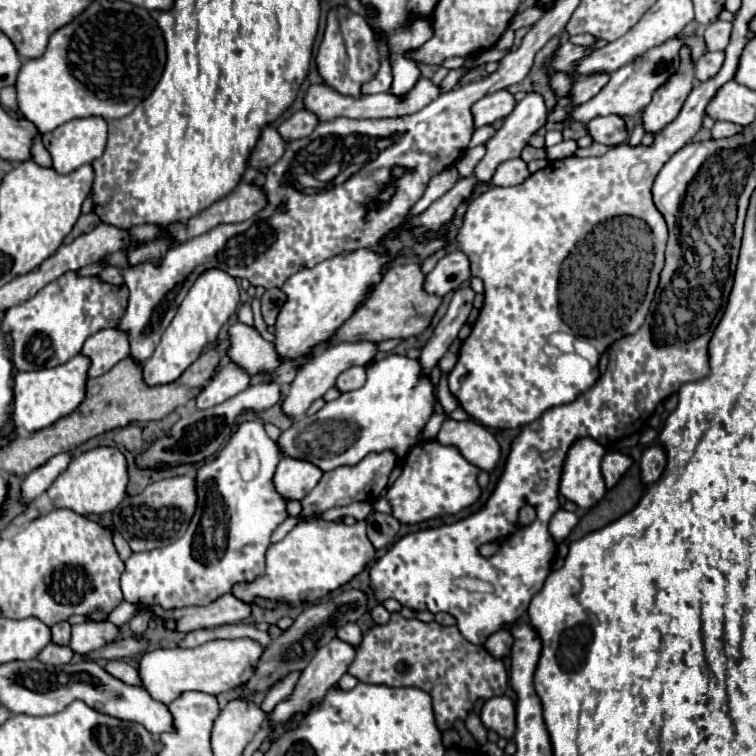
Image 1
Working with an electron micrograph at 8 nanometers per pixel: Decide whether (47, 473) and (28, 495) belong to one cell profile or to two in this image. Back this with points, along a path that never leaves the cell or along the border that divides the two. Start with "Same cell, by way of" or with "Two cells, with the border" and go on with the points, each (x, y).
Same cell, by way of (40, 486)

